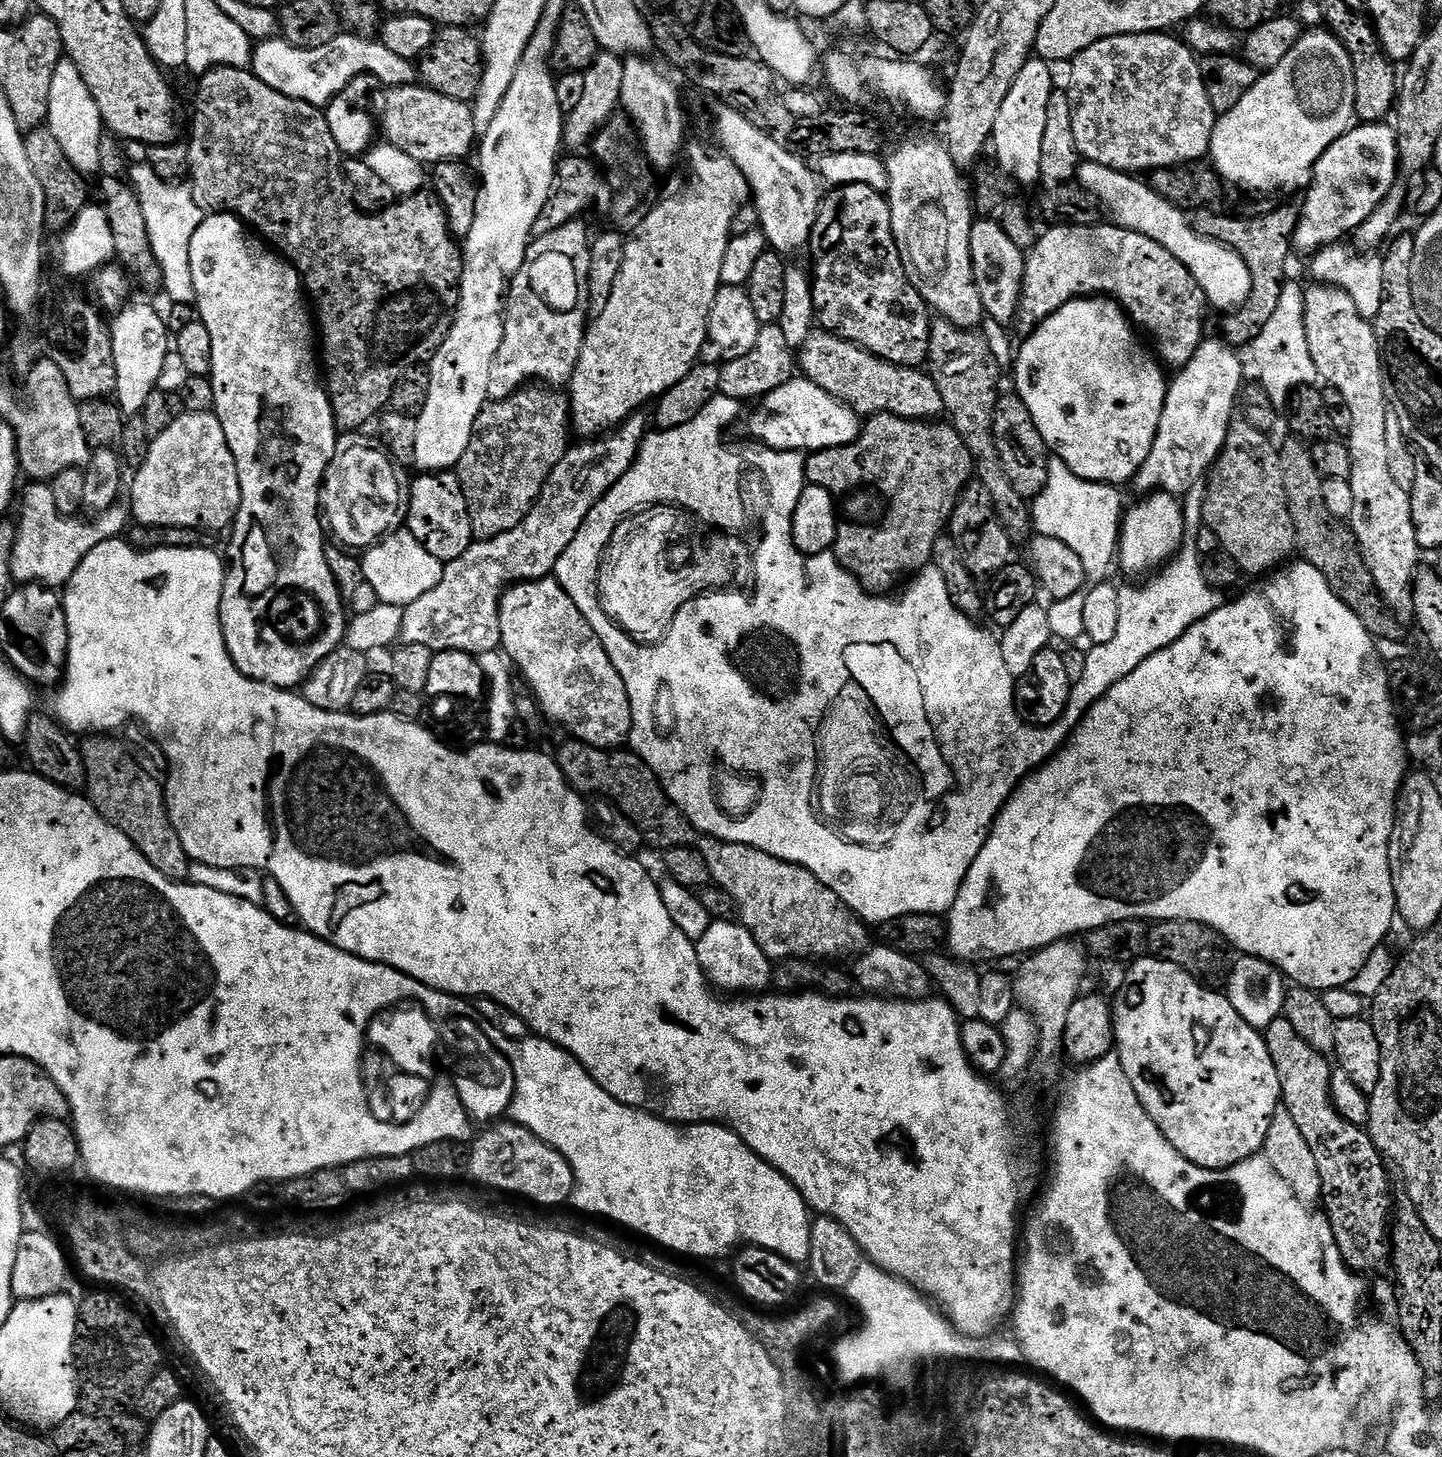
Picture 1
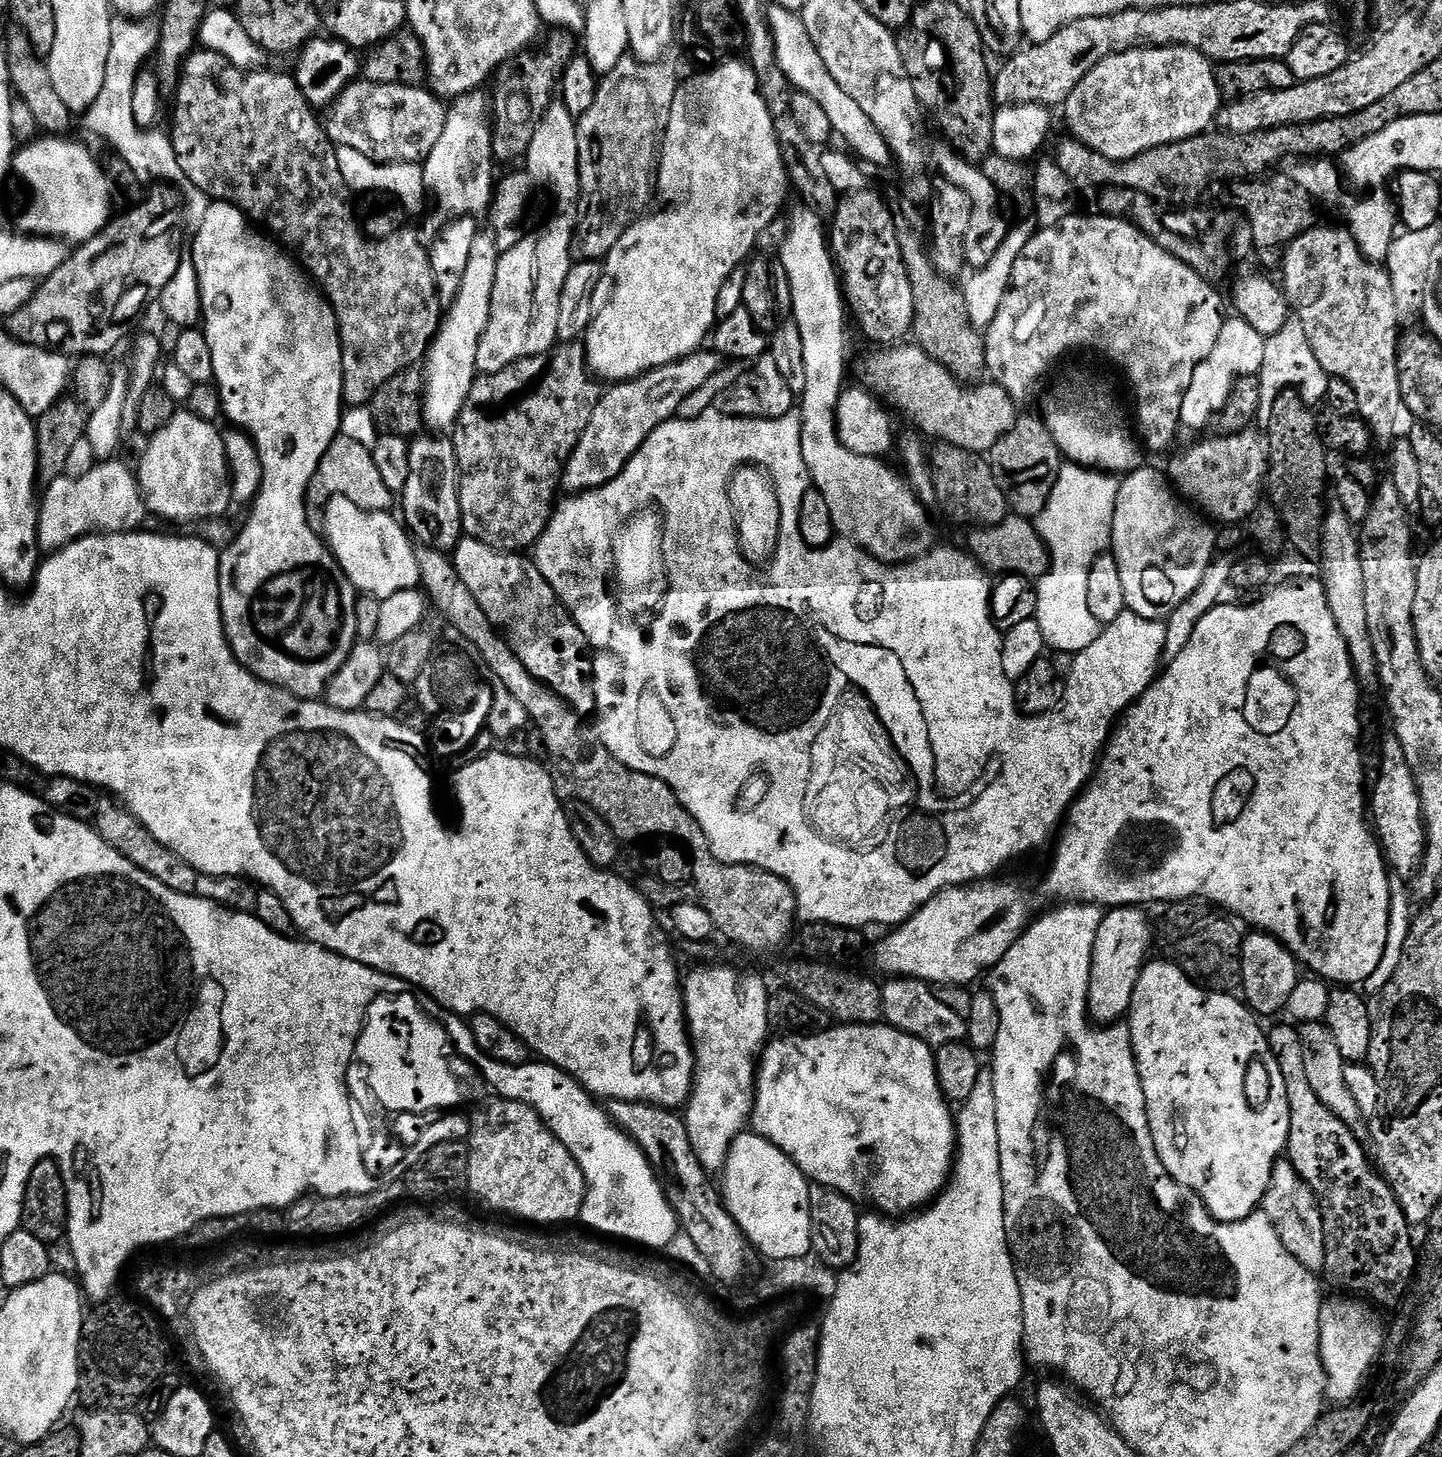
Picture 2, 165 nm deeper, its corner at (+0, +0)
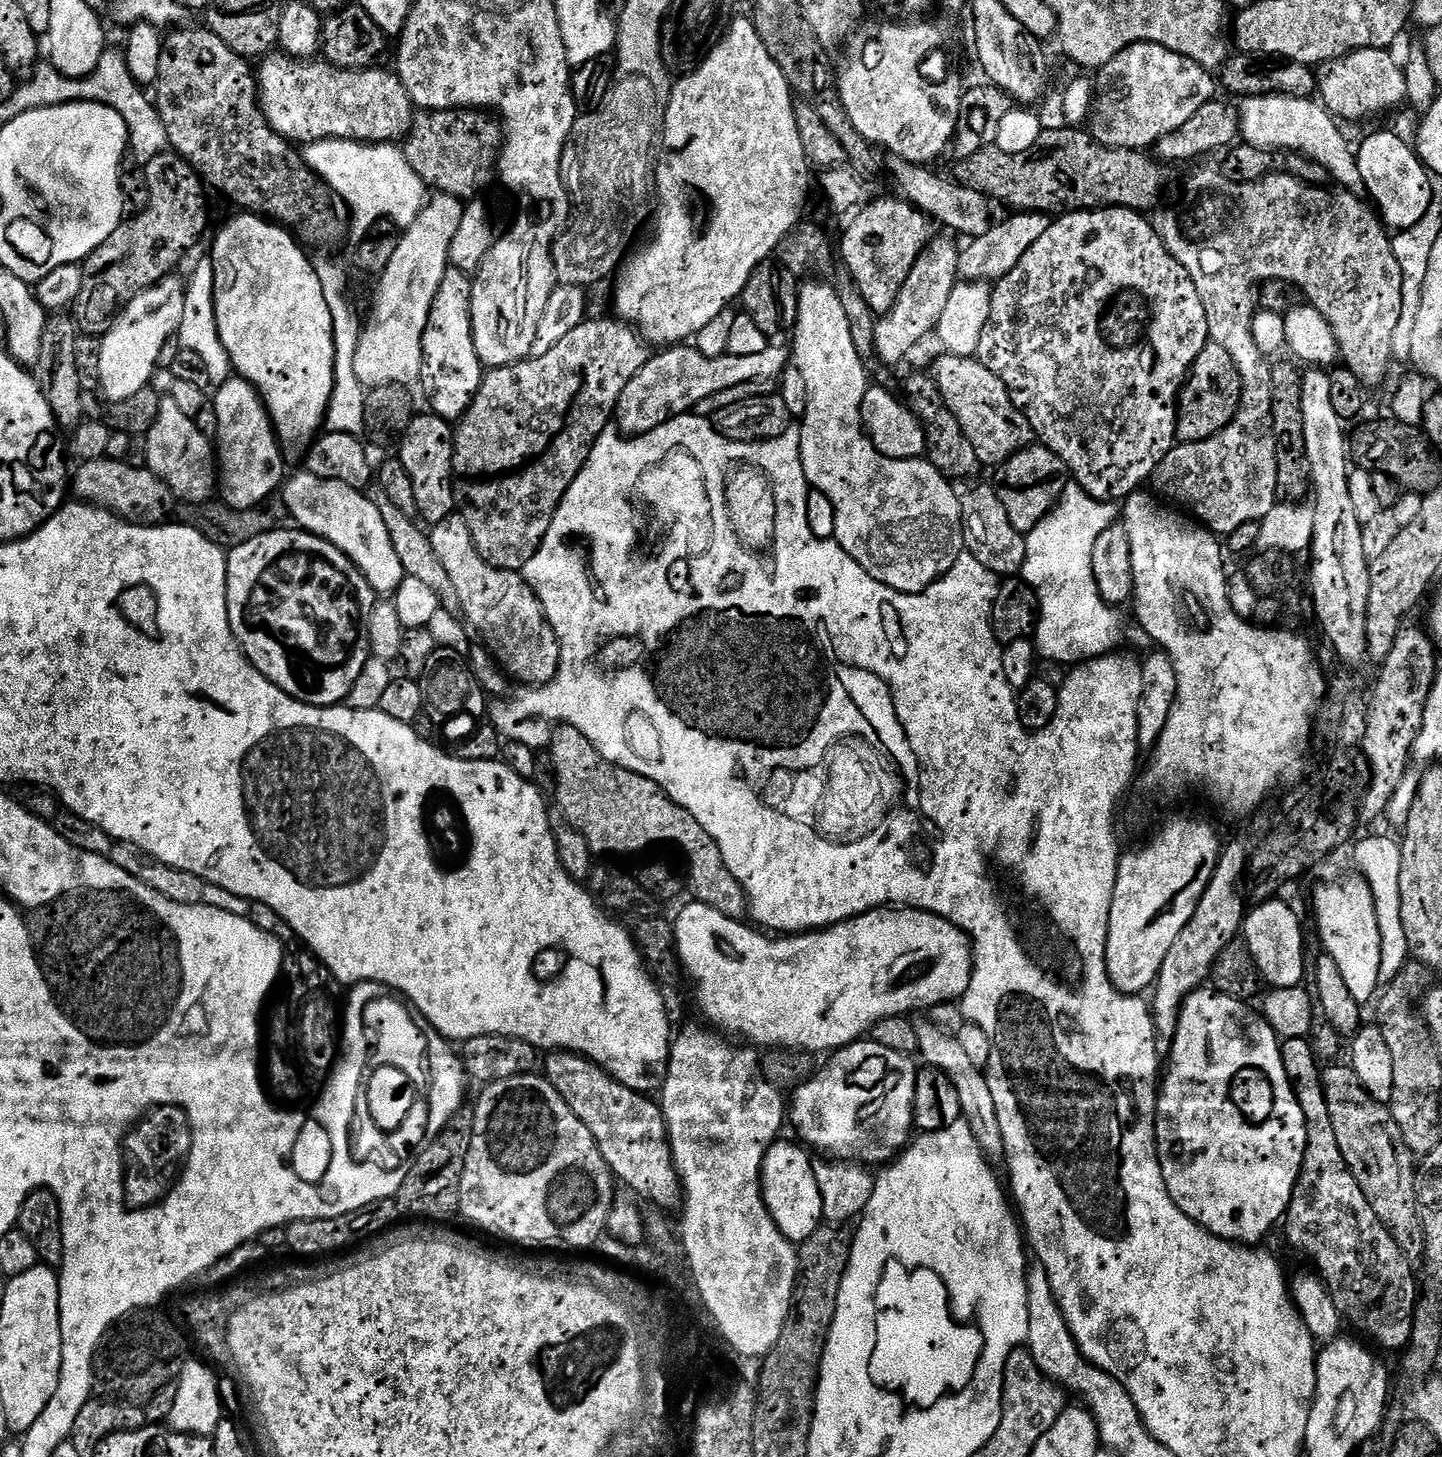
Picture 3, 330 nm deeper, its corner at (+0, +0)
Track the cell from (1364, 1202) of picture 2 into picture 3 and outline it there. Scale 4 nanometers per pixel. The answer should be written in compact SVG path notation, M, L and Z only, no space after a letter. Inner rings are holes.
M1303 1036L1290 1038L1281 1043L1280 1053L1286 1066L1286 1078L1306 1118L1306 1154L1286 1213L1288 1240L1316 1263L1315 1271L1347 1323L1349 1320L1358 1331L1365 1332L1374 1343L1381 1344L1384 1348L1402 1350L1410 1342L1412 1315L1415 1314L1418 1303L1418 1280L1417 1277L1416 1280L1412 1277L1413 1265L1394 1242L1386 1226L1382 1226L1377 1220L1374 1210L1370 1210L1366 1194L1362 1194L1358 1182L1346 1166L1346 1158L1342 1158L1342 1150L1338 1150L1338 1138L1334 1138L1334 1122L1330 1122L1330 1106L1326 1106L1322 1064L1311 1043Z

